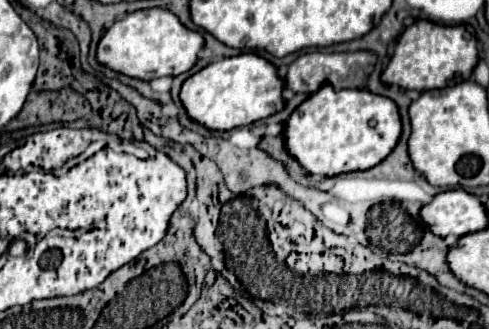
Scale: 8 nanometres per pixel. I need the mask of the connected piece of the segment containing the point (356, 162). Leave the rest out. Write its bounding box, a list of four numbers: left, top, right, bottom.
[286,85,402,175]

